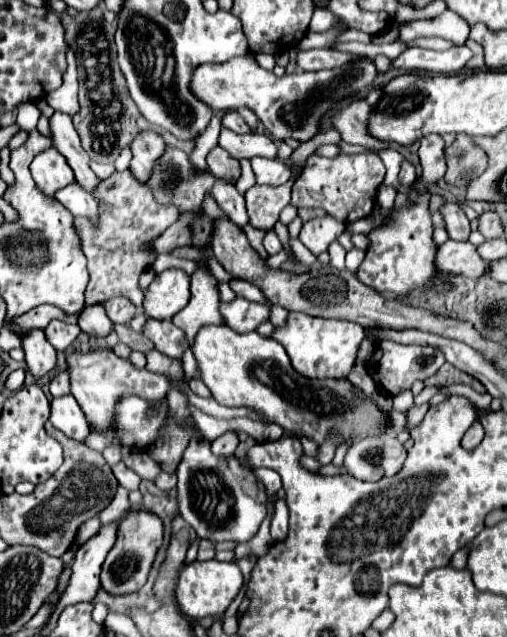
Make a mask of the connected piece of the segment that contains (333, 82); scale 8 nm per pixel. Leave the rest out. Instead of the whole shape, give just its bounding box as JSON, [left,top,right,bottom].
[192,55,376,141]

